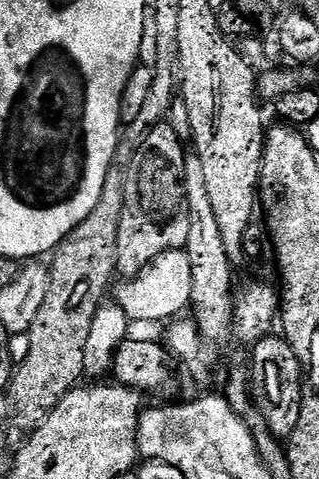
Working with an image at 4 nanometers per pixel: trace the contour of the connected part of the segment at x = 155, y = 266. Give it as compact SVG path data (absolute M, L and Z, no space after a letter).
M186 249L170 250L152 259L140 274L120 281L114 301L126 312L128 319L135 322L159 322L162 318L174 319L191 304L193 272Z

